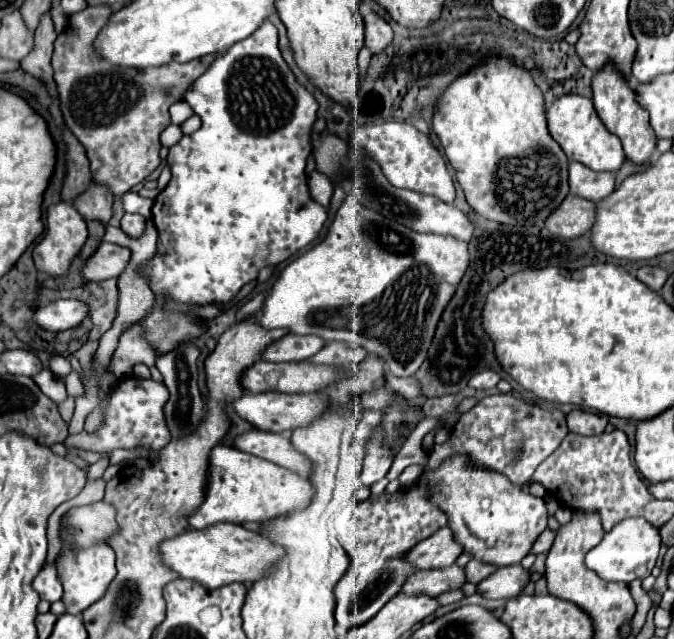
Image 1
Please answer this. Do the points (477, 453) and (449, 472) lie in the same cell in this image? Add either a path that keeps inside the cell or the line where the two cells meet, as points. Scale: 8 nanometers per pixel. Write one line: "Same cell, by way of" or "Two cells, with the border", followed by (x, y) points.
Two cells, with the border (425, 470), (435, 471), (447, 460), (453, 459), (455, 456), (465, 456), (466, 459), (469, 459), (472, 467), (484, 468), (486, 471), (497, 473)

